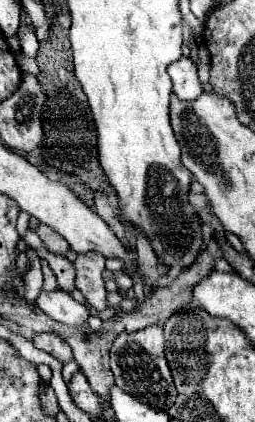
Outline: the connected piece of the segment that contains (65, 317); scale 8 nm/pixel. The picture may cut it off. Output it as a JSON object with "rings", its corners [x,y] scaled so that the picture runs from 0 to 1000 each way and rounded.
{"rings":[[[259,690],[157,694],[141,723],[149,723],[157,737],[173,737],[212,761],[235,761],[235,765],[259,765],[259,770],[282,770],[282,775],[329,770],[353,751],[345,732],[322,718],[290,713],[275,704],[275,694],[259,694]]]}

